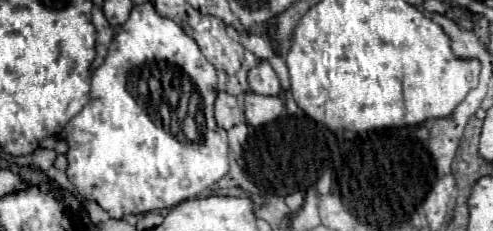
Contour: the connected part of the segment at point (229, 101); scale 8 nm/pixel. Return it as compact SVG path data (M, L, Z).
M219 92L217 100L215 100L215 120L221 128L229 130L235 124L239 124L243 118L243 110L237 104L237 98L227 94L227 92Z

